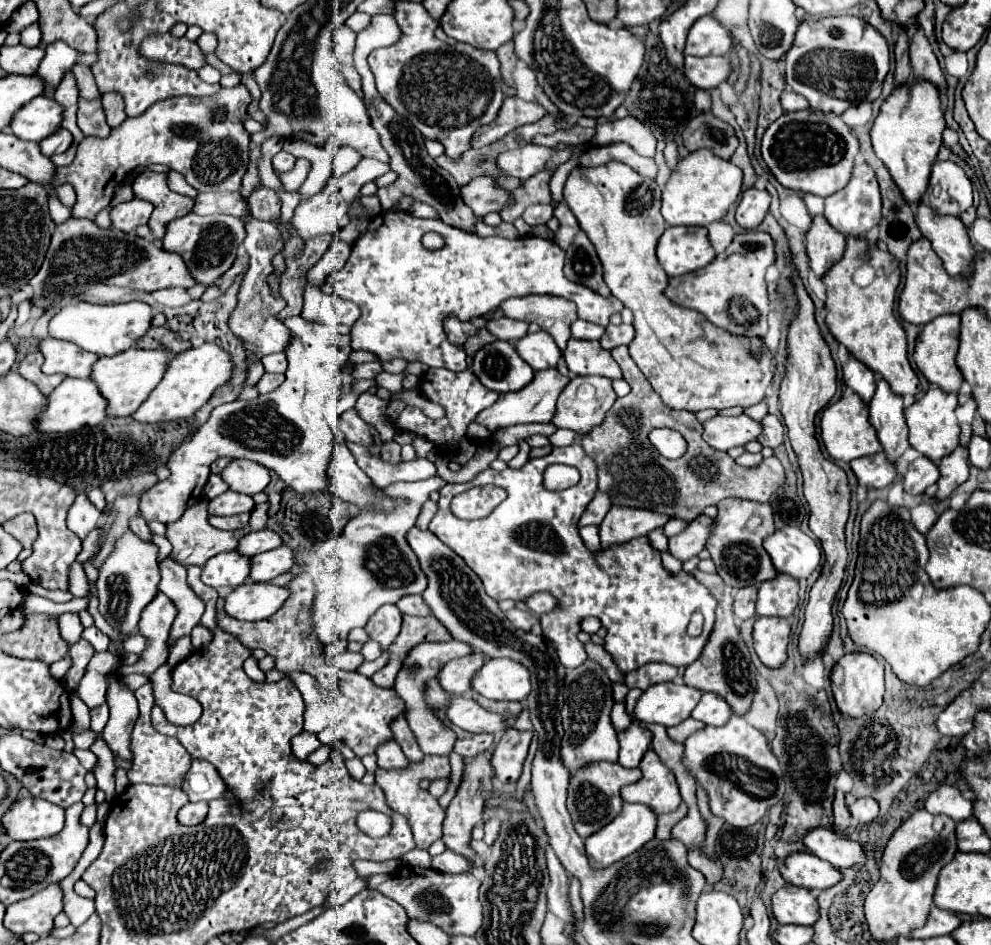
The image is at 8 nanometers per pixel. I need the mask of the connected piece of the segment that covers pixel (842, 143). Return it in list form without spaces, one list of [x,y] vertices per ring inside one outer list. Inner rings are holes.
[[[809,109],[783,113],[767,127],[761,141],[763,161],[783,187],[819,197],[829,197],[847,185],[857,153],[859,141],[841,121],[841,117]]]

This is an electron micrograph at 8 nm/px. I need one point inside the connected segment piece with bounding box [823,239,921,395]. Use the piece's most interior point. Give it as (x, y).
(860, 318)

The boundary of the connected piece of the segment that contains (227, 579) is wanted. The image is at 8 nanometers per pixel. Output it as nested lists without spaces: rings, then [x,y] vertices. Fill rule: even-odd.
[[[231,551],[223,555],[215,555],[203,565],[201,581],[209,587],[239,587],[249,575],[249,559]]]

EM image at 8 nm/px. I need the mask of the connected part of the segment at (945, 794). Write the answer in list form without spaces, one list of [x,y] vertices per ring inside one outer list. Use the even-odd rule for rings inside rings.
[[[941,785],[937,791],[933,791],[925,801],[925,809],[929,813],[949,815],[955,821],[963,821],[973,815],[973,803],[967,801],[961,791],[951,785]]]

